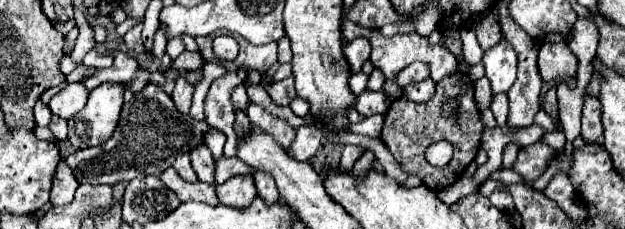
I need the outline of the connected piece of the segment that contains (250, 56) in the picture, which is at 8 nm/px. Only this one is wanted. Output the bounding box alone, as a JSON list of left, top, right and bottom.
[224,36,276,74]

